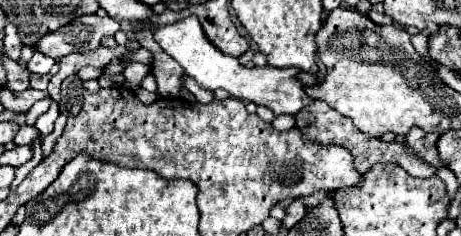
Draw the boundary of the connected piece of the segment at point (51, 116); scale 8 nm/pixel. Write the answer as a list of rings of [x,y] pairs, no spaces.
[[[53,102],[53,104],[51,104],[51,108],[49,108],[49,112],[45,112],[43,116],[39,116],[39,118],[37,118],[35,128],[41,132],[41,138],[45,138],[47,134],[51,134],[51,132],[53,132],[53,122],[57,120],[57,116],[59,116],[59,106]]]

